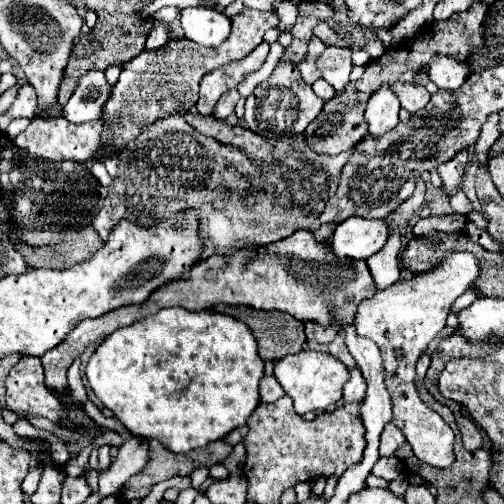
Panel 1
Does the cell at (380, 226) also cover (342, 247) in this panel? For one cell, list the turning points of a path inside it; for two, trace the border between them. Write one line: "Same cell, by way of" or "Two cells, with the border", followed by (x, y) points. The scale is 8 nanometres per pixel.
Same cell, by way of (374, 232)

